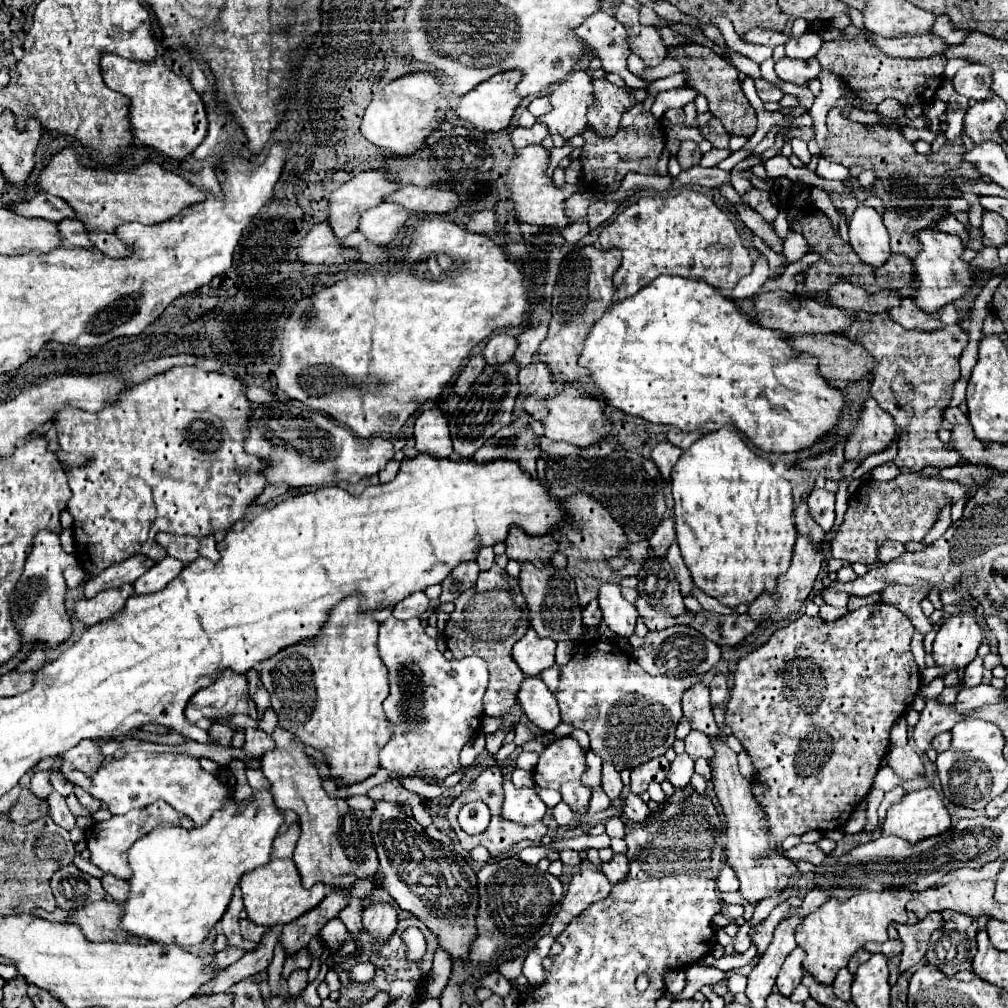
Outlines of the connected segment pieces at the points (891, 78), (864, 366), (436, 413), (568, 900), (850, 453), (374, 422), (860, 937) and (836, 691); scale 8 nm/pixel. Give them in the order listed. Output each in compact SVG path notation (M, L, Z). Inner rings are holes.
M857 35L851 39L827 41L815 55L819 65L845 81L845 85L871 105L879 105L883 99L897 99L901 105L931 105L933 95L939 89L939 81L943 77L943 69L947 59L943 55L929 59L893 59L885 53L877 51L877 47L865 35Z
M845 335L793 337L791 345L801 353L815 355L821 375L833 383L861 381L877 367L865 347L849 341Z
M437 407L423 411L417 417L413 439L419 453L433 453L437 457L449 457L453 453L447 419Z
M583 869L581 873L577 873L571 879L567 895L555 915L551 933L559 935L575 917L583 915L589 905L601 901L609 893L611 893L611 883L603 873L591 871L591 869Z
M873 397L867 399L865 409L845 443L847 461L863 461L873 453L881 453L893 445L895 423L889 413L885 413Z
M429 219L417 225L415 233L413 233L413 245L407 249L407 259L403 261L403 267L399 273L395 275L361 275L361 277L349 277L345 281L339 281L327 289L323 289L317 295L305 297L301 301L297 301L295 313L291 313L285 329L283 329L283 341L281 341L281 363L275 371L277 377L277 387L291 399L301 401L303 405L317 409L333 419L337 419L339 423L351 427L357 437L361 439L369 439L375 433L397 433L405 421L429 399L437 399L439 393L443 391L443 387L451 381L451 377L461 369L461 363L471 355L471 349L491 337L493 331L497 329L509 329L509 327L517 327L523 323L525 319L525 311L529 307L531 301L531 287L533 283L529 281L529 277L525 277L521 273L521 269L507 259L507 255L503 253L503 249L489 239L487 235L477 235L477 233L469 233L465 227L459 227L457 223L445 221L445 219ZM441 255L449 255L449 267L439 265L439 257Z
M861 889L849 901L839 903L837 899L829 899L815 913L807 915L805 921L797 927L797 945L805 951L803 971L811 973L817 983L831 985L839 969L847 967L849 959L869 941L883 943L887 941L887 927L891 923L907 923L905 905L913 897L909 891L887 889L887 891L869 891Z
M875 603L875 605L865 605L857 611L847 613L845 617L837 621L821 621L819 617L807 617L799 615L795 621L787 623L785 627L777 629L773 637L743 657L737 665L735 671L735 687L731 689L731 699L727 703L727 719L725 723L733 729L733 735L741 741L743 749L749 753L751 763L755 767L755 777L753 777L753 795L757 803L761 805L763 813L767 815L767 829L769 829L769 847L777 849L785 837L789 835L803 835L807 831L819 829L819 831L829 831L829 829L843 829L845 821L849 815L855 811L855 807L861 803L861 799L871 791L873 779L879 771L883 755L889 751L889 731L893 723L911 707L913 699L917 697L921 689L921 673L915 661L911 659L909 651L909 641L913 637L913 625L903 615L899 609L887 605L887 603Z

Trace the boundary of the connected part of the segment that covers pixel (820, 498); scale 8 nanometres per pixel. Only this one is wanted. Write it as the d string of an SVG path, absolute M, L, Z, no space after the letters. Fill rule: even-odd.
M819 477L816 480L816 486L809 497L807 497L807 505L809 505L809 513L813 517L813 521L817 525L821 525L823 531L829 531L833 527L835 521L835 495L825 491L825 479Z

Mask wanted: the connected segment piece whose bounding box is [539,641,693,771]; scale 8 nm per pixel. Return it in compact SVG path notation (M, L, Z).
M595 641L589 647L579 649L579 653L573 655L573 659L565 665L553 665L545 669L541 675L547 689L555 695L561 717L565 723L573 723L577 729L583 729L591 737L591 751L599 755L603 761L613 761L617 765L617 771L633 769L637 765L643 765L645 761L651 761L653 757L663 755L675 741L675 729L681 721L681 697L687 689L693 687L691 677L653 677L645 673L633 657L623 653L613 643Z

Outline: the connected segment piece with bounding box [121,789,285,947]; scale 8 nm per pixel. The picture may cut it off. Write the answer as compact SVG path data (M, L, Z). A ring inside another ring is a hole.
M265 789L255 793L251 801L235 801L231 797L229 805L213 813L213 817L201 827L181 829L177 825L157 825L157 829L141 837L129 851L133 877L127 881L131 895L123 903L125 913L121 919L121 929L133 933L135 937L149 937L161 945L199 945L209 935L213 925L223 917L241 875L249 869L269 863L269 849L283 821L283 813L273 805L271 791Z

